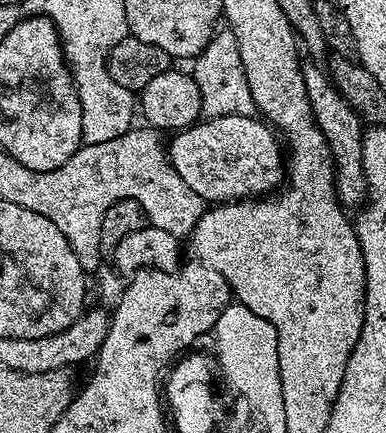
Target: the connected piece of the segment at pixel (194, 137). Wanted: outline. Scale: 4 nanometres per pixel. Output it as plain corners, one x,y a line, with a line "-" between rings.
254,115
213,116
204,119
204,124
196,122
189,130
172,135
175,137
169,140
171,165
189,190
204,202
247,202
274,193
284,183
275,140
267,136
268,125
255,119

